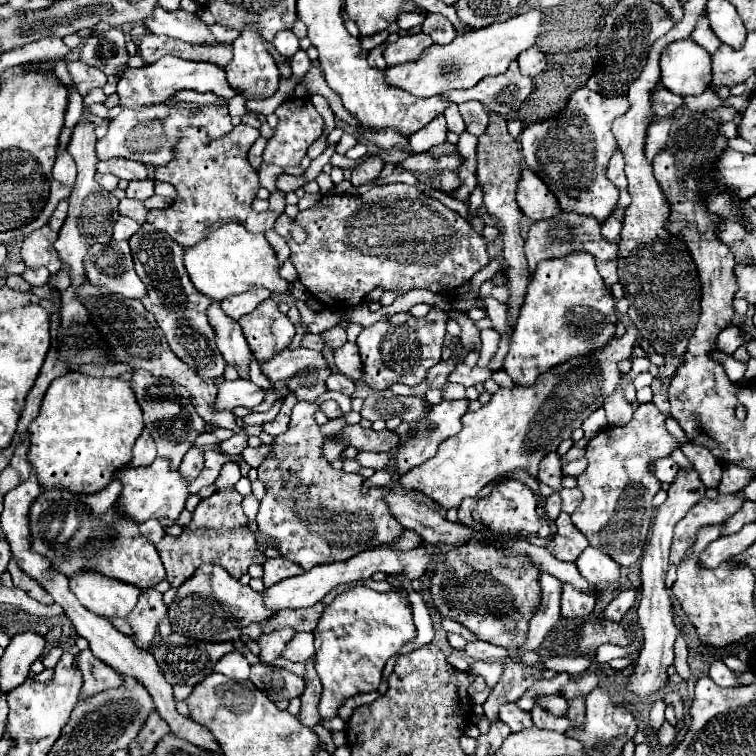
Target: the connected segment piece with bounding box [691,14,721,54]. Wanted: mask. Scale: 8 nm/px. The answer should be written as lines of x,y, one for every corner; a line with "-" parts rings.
705,14
699,18
699,22
697,22
697,26
695,26
691,38
693,38
699,46
703,46
709,54
713,54
713,52
721,46
721,40
719,40
719,38
715,36
715,32
711,30
709,20
707,20

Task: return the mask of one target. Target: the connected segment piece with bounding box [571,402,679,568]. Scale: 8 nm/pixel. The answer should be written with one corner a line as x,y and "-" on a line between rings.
653,402
639,404
639,408
633,412
633,418
629,424
619,426
619,428
605,428
603,432
599,432
595,438
589,440
587,450
585,450
585,458
589,460
589,466
577,478
579,488
583,492
583,502
571,514
571,520
573,520
575,528
585,534
585,538
589,540
591,546
595,546
601,552
605,552
607,556
611,556
623,568
631,568
641,560
645,538
647,538
649,526
653,522
655,510
651,506
651,500
661,490
661,486
659,486
659,480
653,478
651,462
655,462
657,458
669,456
675,450
675,446
679,446
679,442
667,432
667,426
665,426
667,418
669,418
669,414
661,412

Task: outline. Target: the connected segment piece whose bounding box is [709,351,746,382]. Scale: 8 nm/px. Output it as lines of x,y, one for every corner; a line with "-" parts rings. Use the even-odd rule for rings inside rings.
721,351
711,352
709,356
723,364
724,370
732,382
739,381
743,378
746,371
745,363
736,361
732,355
725,354

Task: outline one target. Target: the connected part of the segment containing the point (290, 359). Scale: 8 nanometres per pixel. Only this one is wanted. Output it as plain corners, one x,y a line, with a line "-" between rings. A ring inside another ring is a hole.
295,348
295,350
283,350
281,354
275,354
273,358
261,362
261,372
265,374
265,378
269,378
271,382
275,380
285,380
291,378
293,374
297,374
301,368
323,368
327,362
323,358
321,352
315,350
307,350
307,348

